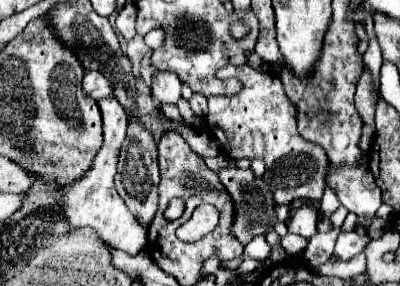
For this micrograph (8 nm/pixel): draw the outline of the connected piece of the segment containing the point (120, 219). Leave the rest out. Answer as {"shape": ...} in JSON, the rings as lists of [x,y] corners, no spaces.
{"shape":[[[101,99],[97,103],[99,103],[101,115],[103,115],[103,145],[101,145],[99,153],[95,155],[91,169],[81,179],[77,179],[71,187],[65,189],[63,211],[65,211],[65,217],[69,223],[73,223],[77,227],[91,227],[111,247],[135,255],[135,253],[139,253],[139,249],[143,249],[147,245],[147,229],[141,227],[137,223],[137,219],[129,213],[127,205],[123,203],[123,199],[119,197],[119,193],[115,191],[115,185],[113,185],[119,153],[121,153],[123,141],[127,139],[127,125],[129,125],[127,113],[117,103],[117,99]]]}

